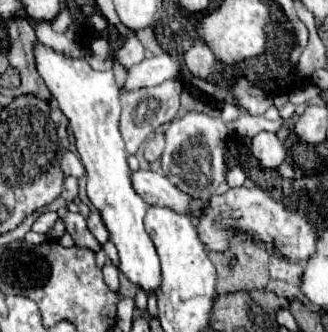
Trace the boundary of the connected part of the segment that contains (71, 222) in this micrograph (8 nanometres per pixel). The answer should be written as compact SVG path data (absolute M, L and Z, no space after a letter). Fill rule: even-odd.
M67 211L67 215L65 215L65 227L73 235L73 239L77 241L77 247L87 247L91 251L99 249L99 243L95 243L95 237L87 229L87 223L85 223L85 219L79 213Z

